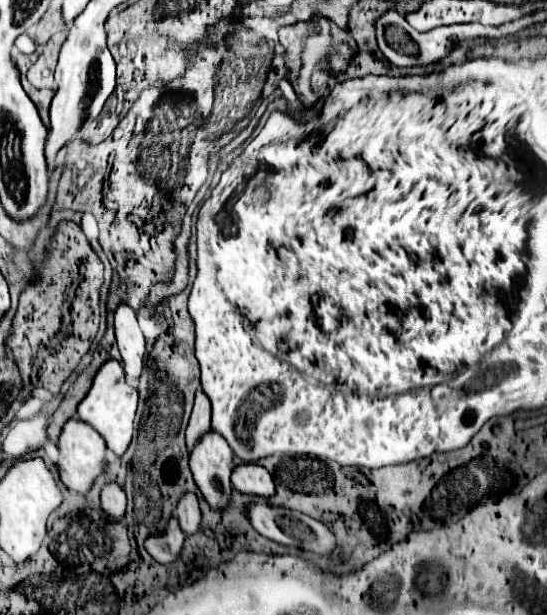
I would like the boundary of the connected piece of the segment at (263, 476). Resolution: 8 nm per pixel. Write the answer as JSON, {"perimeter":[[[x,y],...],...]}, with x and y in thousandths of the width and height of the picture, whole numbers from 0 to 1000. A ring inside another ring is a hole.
{"perimeter":[[[435,754],[424,764],[424,790],[446,803],[472,803],[472,807],[497,807],[501,803],[501,780],[497,771],[475,754]]]}

